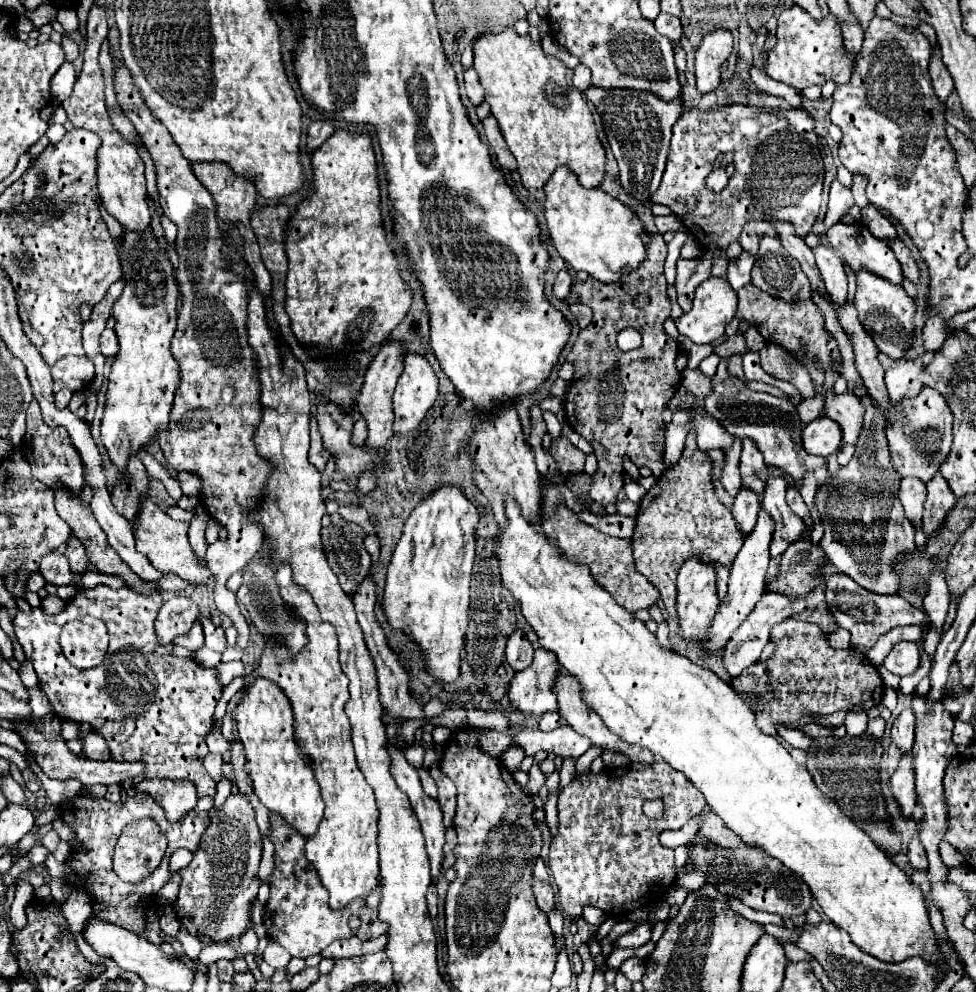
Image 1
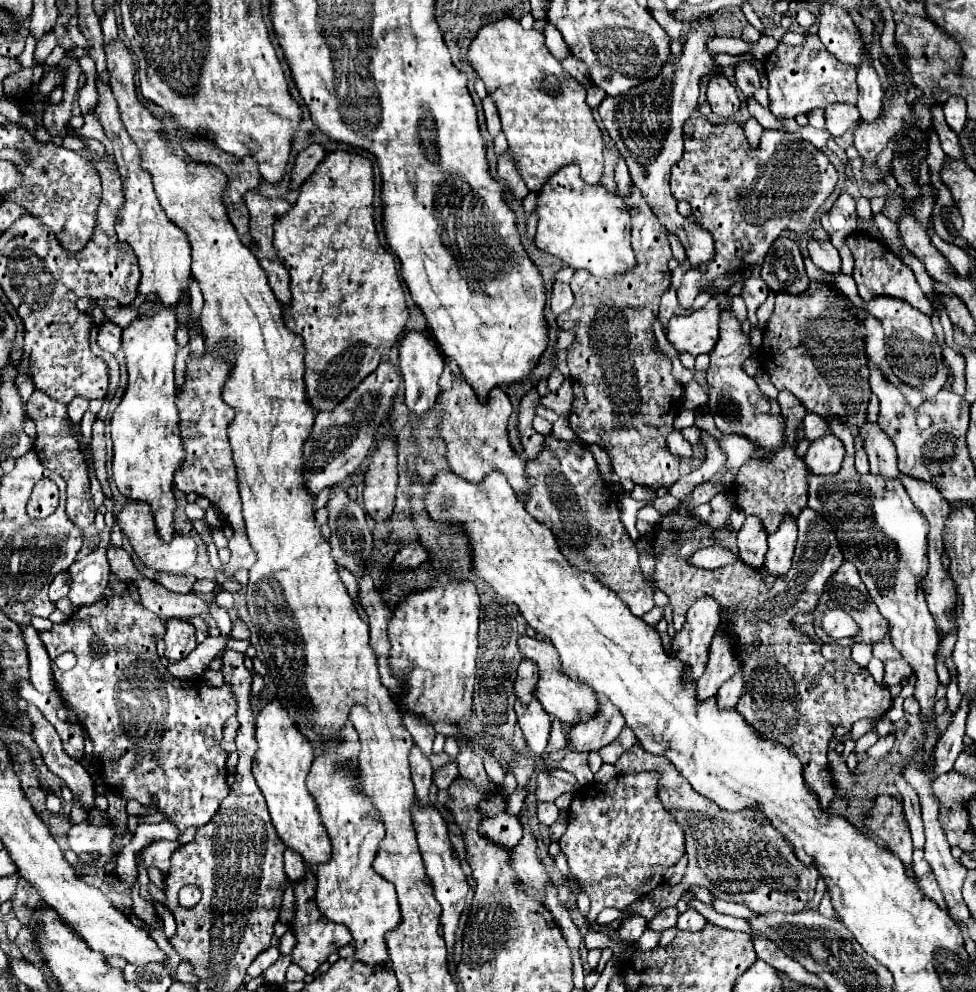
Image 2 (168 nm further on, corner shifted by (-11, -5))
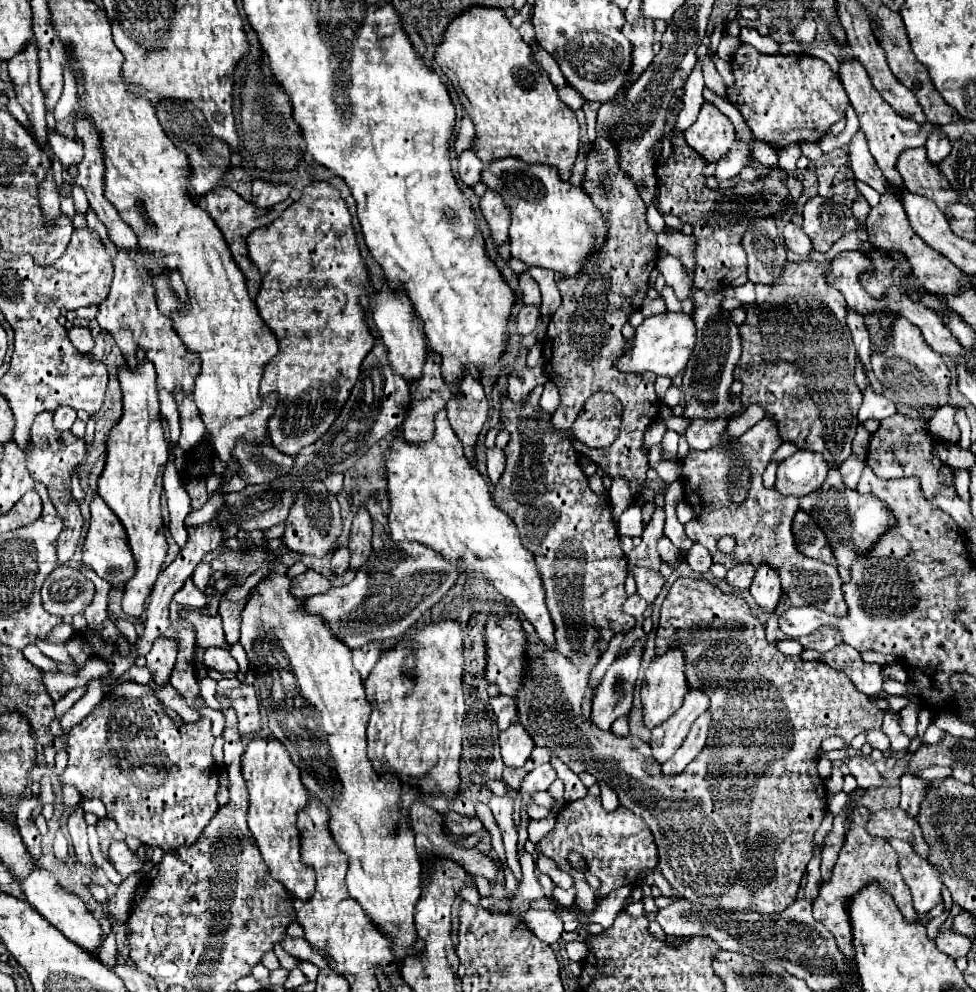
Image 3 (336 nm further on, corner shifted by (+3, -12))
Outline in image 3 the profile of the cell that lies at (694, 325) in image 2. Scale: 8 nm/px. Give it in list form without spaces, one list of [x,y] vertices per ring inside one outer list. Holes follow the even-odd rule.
[[[668,312],[668,314],[650,316],[636,328],[636,338],[628,342],[628,348],[616,366],[622,372],[646,372],[648,370],[648,372],[654,372],[656,376],[674,378],[686,368],[690,352],[694,350],[694,340],[696,340],[696,328],[688,314]]]

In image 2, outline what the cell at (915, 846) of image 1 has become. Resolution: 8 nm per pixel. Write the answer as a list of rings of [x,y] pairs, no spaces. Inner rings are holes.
[[[896,775],[894,777],[894,785],[898,787],[900,795],[902,795],[902,805],[904,805],[904,817],[910,829],[910,837],[916,849],[924,847],[924,827],[922,827],[922,815],[920,815],[920,801],[916,791],[906,783],[904,775]]]

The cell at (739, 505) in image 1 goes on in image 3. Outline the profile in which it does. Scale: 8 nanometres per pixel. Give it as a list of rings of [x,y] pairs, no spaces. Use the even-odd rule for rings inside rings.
[[[746,562],[736,564],[726,574],[726,582],[730,586],[734,586],[734,588],[740,588],[740,590],[748,588],[752,584],[752,578],[754,578],[754,566],[752,564],[746,564]]]

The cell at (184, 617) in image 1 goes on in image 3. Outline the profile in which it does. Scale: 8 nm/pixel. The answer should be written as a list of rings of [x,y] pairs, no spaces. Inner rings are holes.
[[[174,638],[154,640],[152,650],[146,654],[146,666],[152,672],[152,678],[158,686],[168,684],[170,672],[174,670],[176,654],[178,654],[178,644],[174,644]]]

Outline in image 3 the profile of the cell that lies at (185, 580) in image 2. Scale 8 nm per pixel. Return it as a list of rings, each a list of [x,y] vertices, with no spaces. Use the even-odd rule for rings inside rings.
[[[192,578],[186,580],[186,584],[174,594],[174,602],[180,604],[180,606],[190,606],[190,608],[200,608],[200,606],[208,604],[206,596],[194,586]]]

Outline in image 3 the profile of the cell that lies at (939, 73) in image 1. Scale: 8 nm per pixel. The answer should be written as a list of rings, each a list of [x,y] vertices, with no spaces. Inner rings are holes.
[[[936,124],[936,132],[930,134],[928,142],[926,142],[926,150],[928,150],[928,158],[934,162],[942,162],[946,158],[946,154],[950,154],[950,140],[944,136],[944,132],[938,132],[938,124]]]

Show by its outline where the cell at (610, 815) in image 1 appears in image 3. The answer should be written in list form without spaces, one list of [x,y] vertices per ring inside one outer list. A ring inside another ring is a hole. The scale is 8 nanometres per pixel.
[[[584,796],[576,802],[568,802],[556,816],[554,830],[540,840],[540,850],[544,856],[552,858],[556,866],[570,874],[574,878],[576,888],[576,900],[574,906],[578,906],[582,912],[592,914],[602,898],[606,898],[610,892],[618,888],[636,886],[640,880],[640,872],[646,868],[658,866],[658,848],[654,844],[654,836],[650,828],[644,824],[642,818],[634,816],[628,808],[616,808],[614,812],[606,812],[602,808],[600,796]],[[568,852],[578,852],[586,862],[586,872],[600,878],[600,894],[596,896],[588,882],[586,872],[576,870],[568,862]]]

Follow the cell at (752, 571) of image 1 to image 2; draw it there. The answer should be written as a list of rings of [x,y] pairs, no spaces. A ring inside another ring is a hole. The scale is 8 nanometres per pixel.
[[[718,631],[710,645],[710,659],[706,665],[704,675],[696,681],[696,699],[706,701],[718,693],[724,681],[728,681],[738,669],[738,661],[734,657],[734,641],[724,633]]]

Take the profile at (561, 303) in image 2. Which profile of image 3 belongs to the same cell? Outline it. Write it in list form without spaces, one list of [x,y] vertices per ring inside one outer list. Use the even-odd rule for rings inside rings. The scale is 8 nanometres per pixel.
[[[524,306],[518,314],[518,332],[522,336],[526,336],[536,330],[538,322],[540,322],[540,308],[538,306]]]

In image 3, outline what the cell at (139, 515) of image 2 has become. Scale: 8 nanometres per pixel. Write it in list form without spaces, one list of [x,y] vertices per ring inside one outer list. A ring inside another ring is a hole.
[[[96,496],[90,504],[90,530],[86,534],[86,542],[82,548],[82,560],[106,582],[126,582],[130,576],[134,576],[134,556],[130,552],[130,544],[126,540],[126,528],[122,528],[122,522],[114,512],[110,512],[108,504]]]

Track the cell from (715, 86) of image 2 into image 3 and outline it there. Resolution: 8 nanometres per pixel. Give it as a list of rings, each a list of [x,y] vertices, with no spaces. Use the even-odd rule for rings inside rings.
[[[712,102],[702,104],[698,120],[684,132],[684,136],[688,146],[706,162],[718,162],[736,140],[730,120]]]

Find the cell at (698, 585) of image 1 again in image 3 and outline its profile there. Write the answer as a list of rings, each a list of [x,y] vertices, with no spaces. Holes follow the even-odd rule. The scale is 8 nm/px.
[[[670,648],[666,654],[652,658],[642,688],[640,688],[640,698],[642,698],[642,720],[648,728],[658,726],[660,722],[668,720],[684,700],[684,694],[688,692],[688,680],[686,680],[686,656],[680,648]]]

